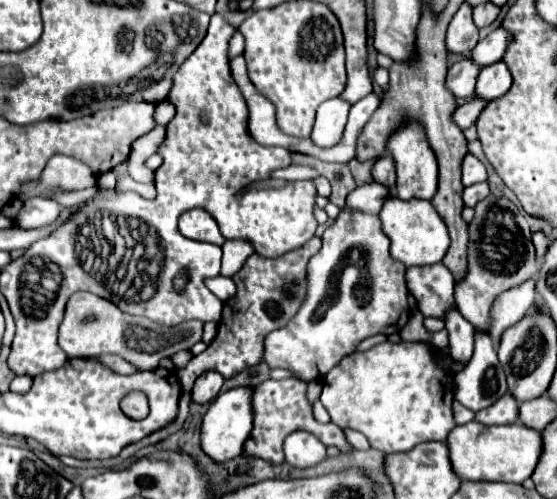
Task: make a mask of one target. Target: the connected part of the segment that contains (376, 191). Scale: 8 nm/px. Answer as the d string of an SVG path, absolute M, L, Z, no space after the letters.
M370 182L350 192L346 198L346 206L368 214L378 214L382 204L388 200L388 196L390 196L388 186L380 186L380 182Z

